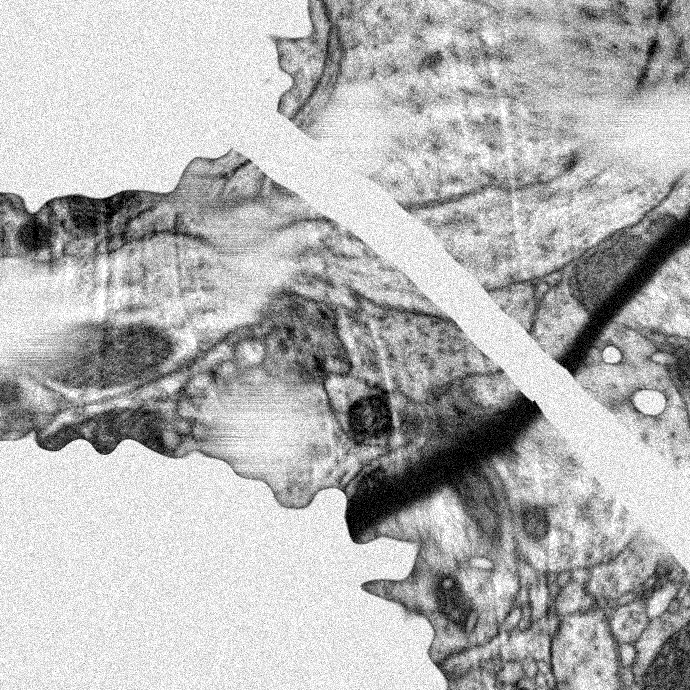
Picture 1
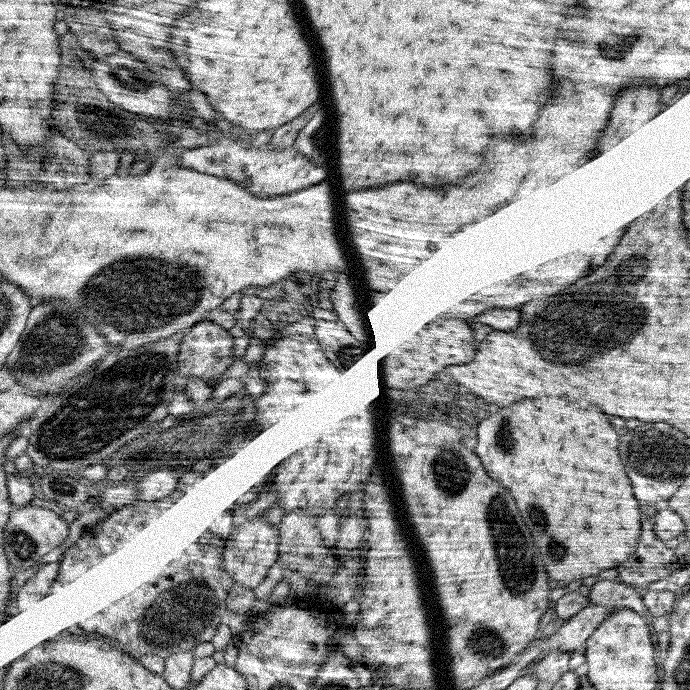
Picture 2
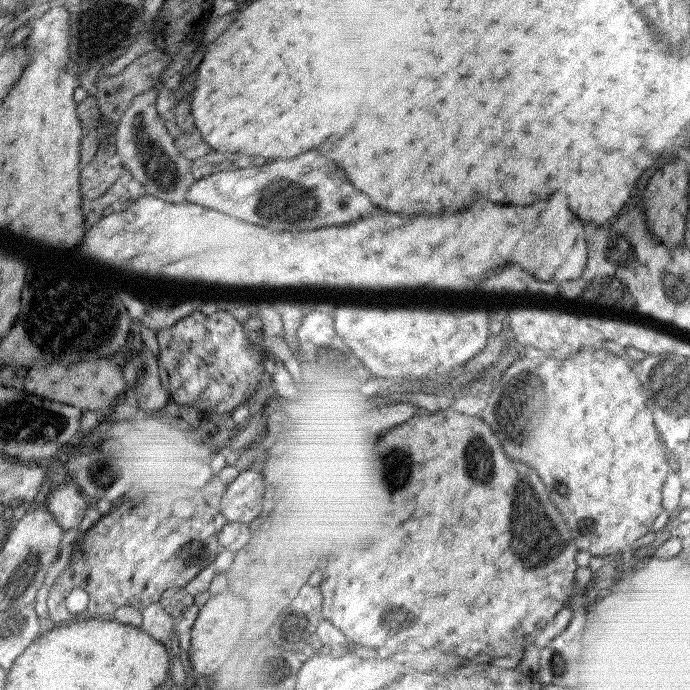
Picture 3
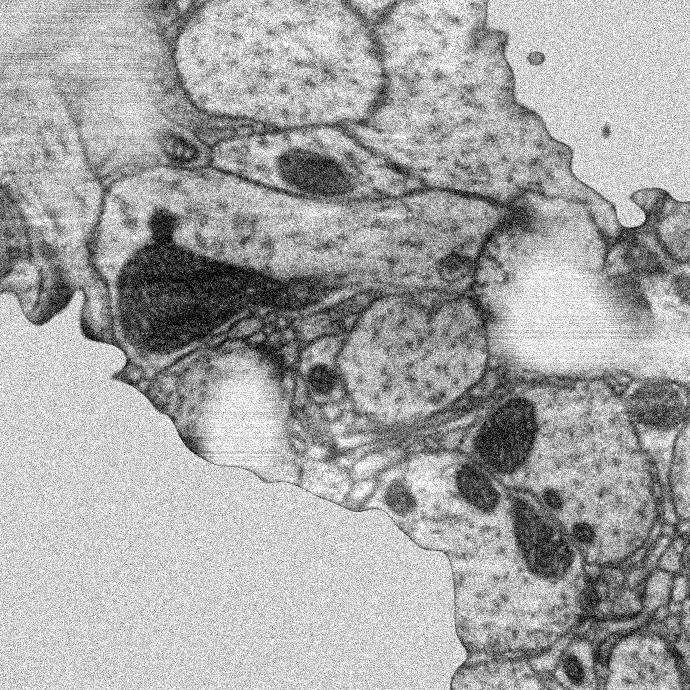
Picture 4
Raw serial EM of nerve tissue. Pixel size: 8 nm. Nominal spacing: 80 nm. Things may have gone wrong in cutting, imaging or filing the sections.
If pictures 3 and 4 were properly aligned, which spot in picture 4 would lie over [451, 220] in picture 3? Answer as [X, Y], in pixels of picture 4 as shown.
[474, 195]

